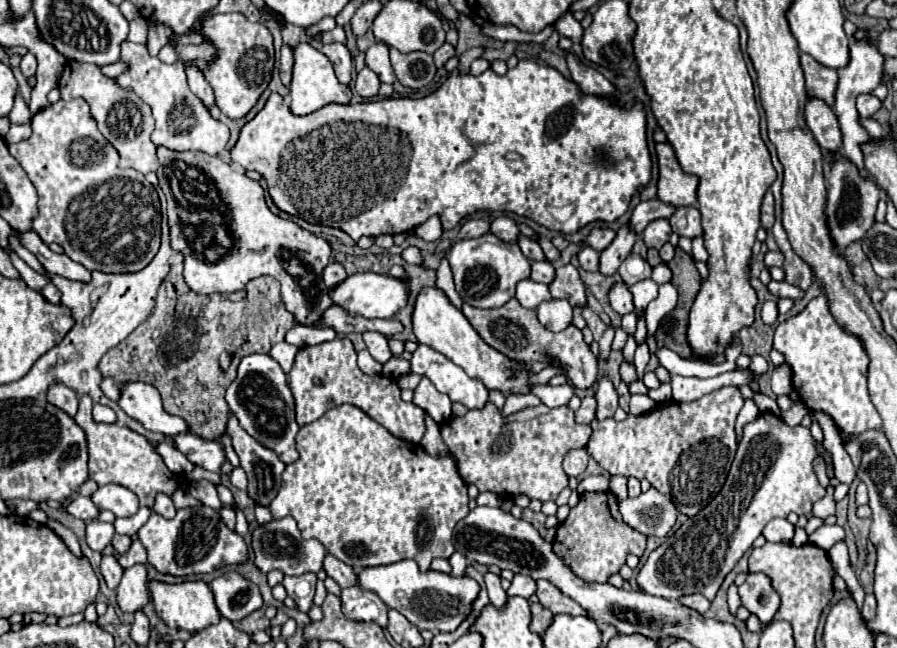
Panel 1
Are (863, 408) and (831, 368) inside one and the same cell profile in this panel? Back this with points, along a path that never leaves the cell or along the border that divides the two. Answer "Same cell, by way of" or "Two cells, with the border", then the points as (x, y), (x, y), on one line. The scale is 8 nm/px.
Same cell, by way of (840, 391)

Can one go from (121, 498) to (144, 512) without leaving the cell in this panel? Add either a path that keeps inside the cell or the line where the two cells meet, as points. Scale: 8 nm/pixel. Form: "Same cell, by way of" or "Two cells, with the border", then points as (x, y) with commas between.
Two cells, with the border (115, 517), (129, 518), (135, 516), (138, 513), (138, 510), (141, 508), (141, 506)

